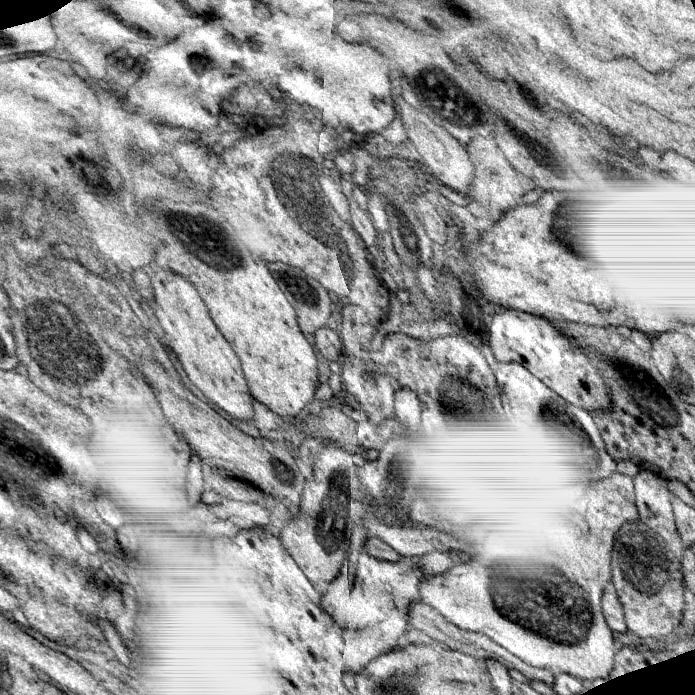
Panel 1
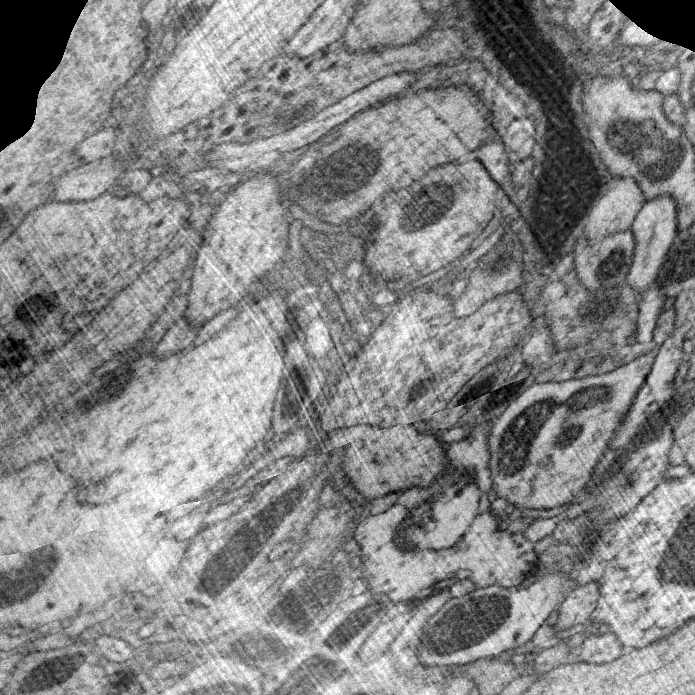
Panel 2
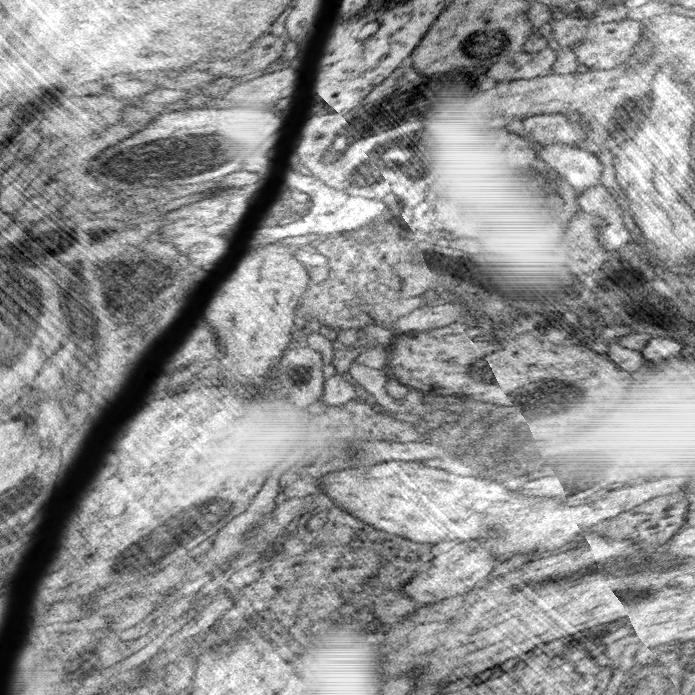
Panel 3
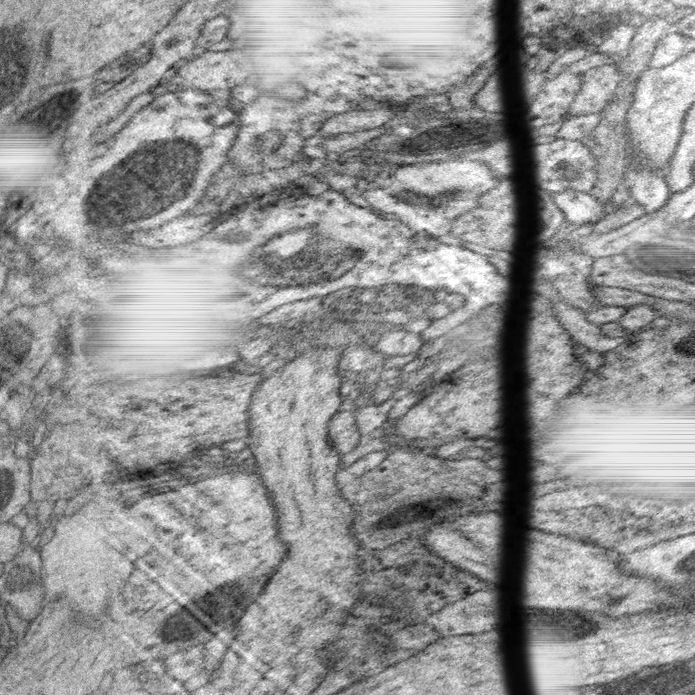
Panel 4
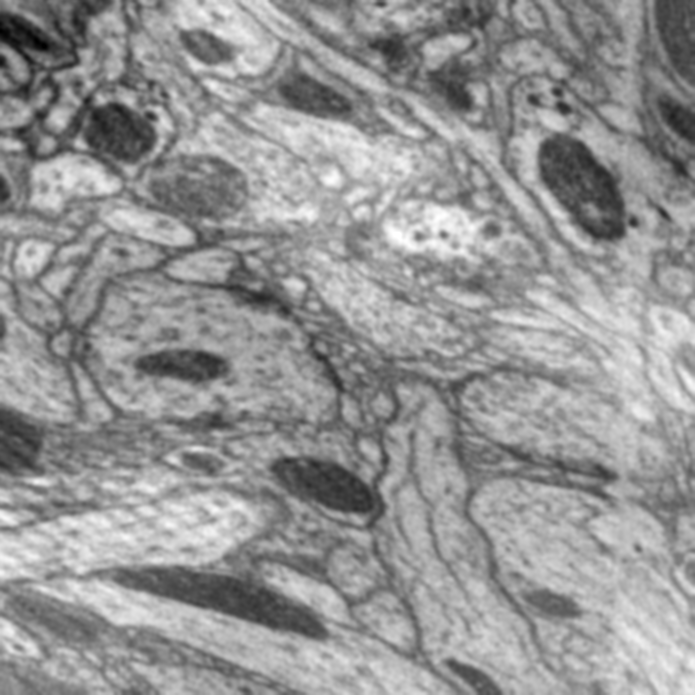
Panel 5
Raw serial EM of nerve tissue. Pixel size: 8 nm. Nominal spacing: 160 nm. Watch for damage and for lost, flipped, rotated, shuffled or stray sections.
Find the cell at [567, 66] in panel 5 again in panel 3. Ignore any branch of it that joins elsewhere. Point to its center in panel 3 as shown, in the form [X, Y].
[273, 87]

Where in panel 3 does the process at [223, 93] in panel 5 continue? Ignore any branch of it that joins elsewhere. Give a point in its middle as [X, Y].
[522, 65]

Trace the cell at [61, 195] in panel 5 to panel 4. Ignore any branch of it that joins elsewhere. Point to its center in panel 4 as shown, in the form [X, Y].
[579, 207]

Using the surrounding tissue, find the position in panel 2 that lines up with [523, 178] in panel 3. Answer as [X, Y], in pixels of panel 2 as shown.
[612, 320]

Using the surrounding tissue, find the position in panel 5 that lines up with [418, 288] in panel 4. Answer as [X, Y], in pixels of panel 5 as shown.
[341, 279]

